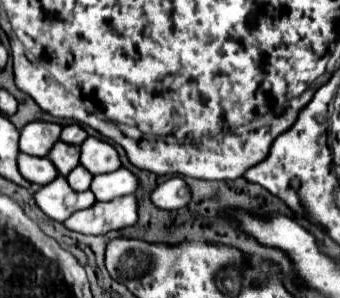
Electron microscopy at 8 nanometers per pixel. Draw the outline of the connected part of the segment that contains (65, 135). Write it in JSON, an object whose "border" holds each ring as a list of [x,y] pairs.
{"border":[[[69,124],[69,126],[65,126],[65,128],[61,130],[61,136],[59,136],[61,142],[77,144],[77,146],[79,146],[85,138],[87,138],[87,132],[85,132],[81,126],[77,126],[77,124]]]}

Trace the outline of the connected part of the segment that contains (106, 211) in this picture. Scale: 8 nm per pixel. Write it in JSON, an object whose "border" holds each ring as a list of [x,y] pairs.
{"border":[[[121,196],[111,202],[95,202],[91,208],[71,214],[63,224],[79,234],[107,234],[137,222],[135,196]]]}

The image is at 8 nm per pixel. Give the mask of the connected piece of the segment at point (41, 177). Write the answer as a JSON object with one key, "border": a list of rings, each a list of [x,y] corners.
{"border":[[[19,154],[17,156],[17,166],[19,166],[21,176],[25,180],[29,180],[31,184],[37,184],[37,186],[45,186],[45,184],[49,184],[51,180],[57,178],[57,170],[51,164],[51,160],[47,160],[47,158]]]}

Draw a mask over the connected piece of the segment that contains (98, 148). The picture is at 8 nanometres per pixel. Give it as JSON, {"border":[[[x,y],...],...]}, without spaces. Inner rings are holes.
{"border":[[[87,138],[81,144],[81,166],[89,170],[93,176],[97,176],[119,170],[121,162],[117,150],[111,144],[99,138]]]}

